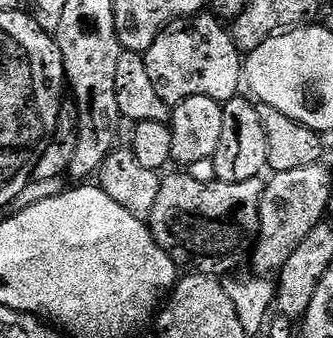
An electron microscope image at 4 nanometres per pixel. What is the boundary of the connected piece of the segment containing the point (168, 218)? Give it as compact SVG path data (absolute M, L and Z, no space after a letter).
M185 172L171 174L162 179L157 192L157 204L153 204L153 212L149 219L149 229L155 242L172 258L176 267L191 266L197 274L224 276L230 270L235 270L243 261L250 259L253 246L249 239L259 237L259 205L265 182L262 177L245 180L237 184L220 182L218 180L209 184L201 184L201 180L193 180Z

